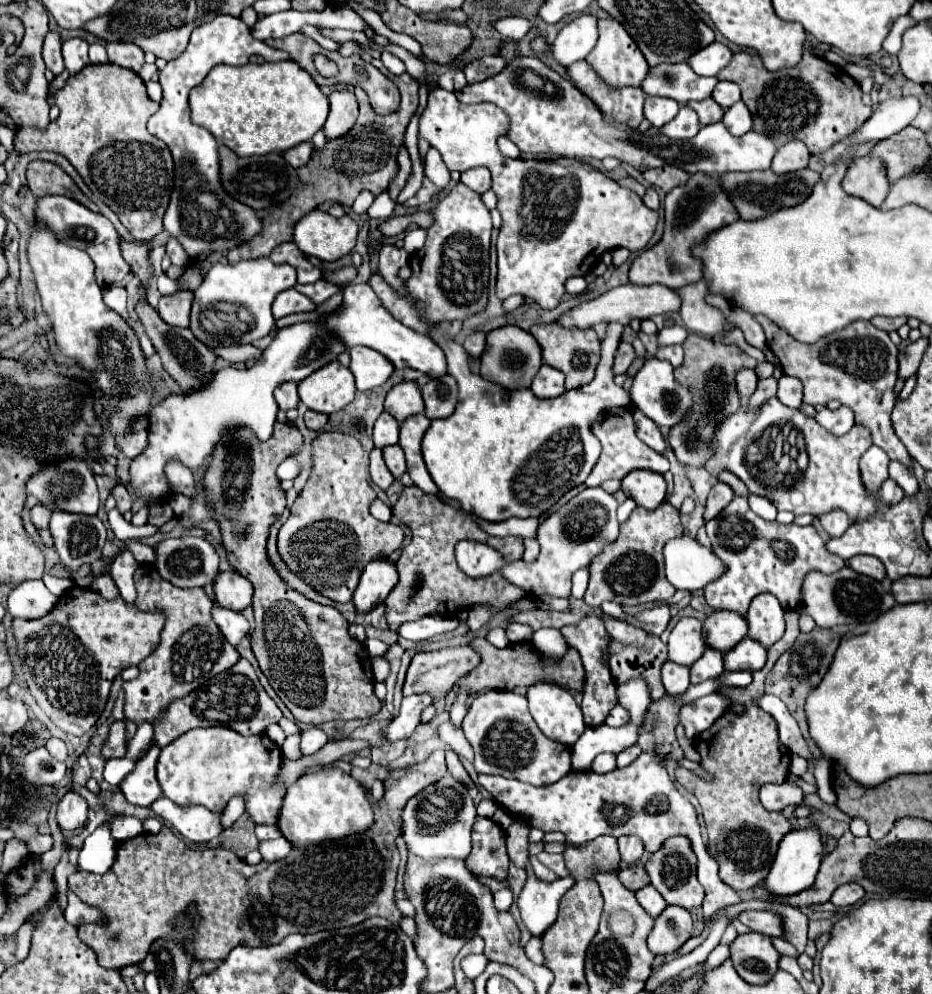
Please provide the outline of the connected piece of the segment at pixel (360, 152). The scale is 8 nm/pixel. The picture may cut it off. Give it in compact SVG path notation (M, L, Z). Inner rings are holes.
M353 41L341 43L339 53L345 55L345 57L347 55L359 55L363 61L371 63L383 75L387 75L401 91L399 109L395 113L389 113L389 115L373 113L373 107L369 105L367 93L361 87L355 87L355 97L359 101L359 117L357 117L357 123L353 125L353 129L349 133L333 139L333 141L327 141L321 151L315 147L311 161L305 167L297 169L297 175L299 175L299 181L301 181L297 185L297 189L291 193L291 197L285 203L281 203L279 207L273 207L269 211L269 215L261 219L263 229L261 229L261 233L257 233L257 237L251 237L245 245L239 245L237 249L229 251L229 255L227 255L229 263L237 263L237 261L247 259L247 257L267 257L277 245L281 245L285 241L291 241L295 223L301 217L305 217L307 213L311 213L313 209L317 209L319 205L323 205L325 201L335 201L335 203L341 203L343 207L351 207L355 197L363 189L371 191L373 195L379 195L379 193L389 189L391 179L397 175L397 171L399 171L397 155L399 155L399 149L403 147L405 129L407 129L407 123L409 123L411 115L415 113L415 109L419 105L419 95L417 95L419 93L419 81L413 79L409 73L403 73L399 77L391 75L385 69L385 65L381 63L381 59L369 57ZM259 235L261 235L261 239L259 239Z

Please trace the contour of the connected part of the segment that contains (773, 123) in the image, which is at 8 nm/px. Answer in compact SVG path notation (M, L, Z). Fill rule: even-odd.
M805 51L801 63L795 69L777 73L769 73L763 67L759 55L735 53L729 65L717 73L717 79L727 79L741 87L743 103L753 115L753 131L769 135L777 145L799 139L813 155L823 153L837 141L845 139L871 115L871 107L861 101L863 93L857 81L845 73L843 89L843 69L821 57L815 57L811 51Z

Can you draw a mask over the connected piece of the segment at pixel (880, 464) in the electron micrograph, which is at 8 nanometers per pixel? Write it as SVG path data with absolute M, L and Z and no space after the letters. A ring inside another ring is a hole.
M877 445L869 447L867 453L861 457L859 461L859 469L861 469L861 481L865 485L865 489L871 495L877 495L877 491L881 489L883 481L889 477L887 471L889 465L889 457L883 449L879 449Z

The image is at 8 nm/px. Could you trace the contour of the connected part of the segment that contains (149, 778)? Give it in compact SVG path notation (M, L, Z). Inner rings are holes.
M153 745L147 751L147 755L141 761L137 761L135 769L121 781L119 789L131 805L149 807L153 801L157 801L163 795L155 777L155 763L157 763L159 751L161 749Z

